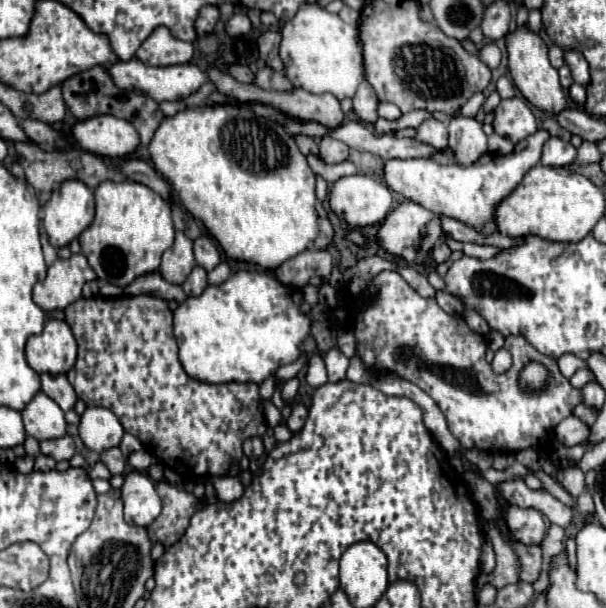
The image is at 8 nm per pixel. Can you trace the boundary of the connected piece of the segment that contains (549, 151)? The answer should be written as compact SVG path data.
M549 137L543 145L541 165L553 165L553 167L565 167L575 161L575 147L567 141L561 141L559 137Z

